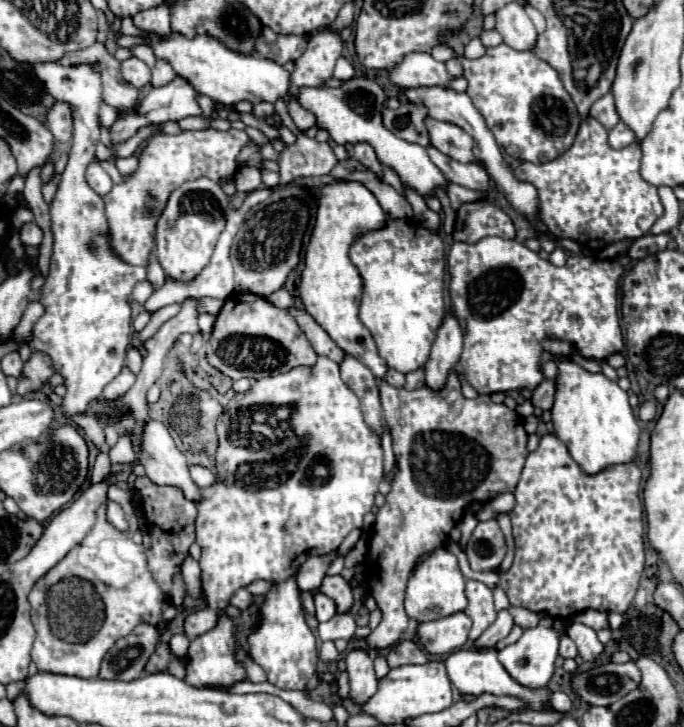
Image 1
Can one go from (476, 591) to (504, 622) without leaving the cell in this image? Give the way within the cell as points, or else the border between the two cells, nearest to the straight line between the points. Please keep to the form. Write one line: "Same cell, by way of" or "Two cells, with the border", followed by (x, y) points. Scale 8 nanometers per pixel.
Two cells, with the border (472, 647), (473, 643), (475, 643), (475, 641), (496, 621), (497, 612)

